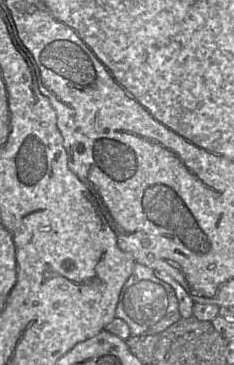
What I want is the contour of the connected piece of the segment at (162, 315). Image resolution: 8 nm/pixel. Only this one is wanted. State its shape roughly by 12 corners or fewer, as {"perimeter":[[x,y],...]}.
{"perimeter":[[136,262],[115,317],[131,336],[160,335],[181,315],[174,289]]}

